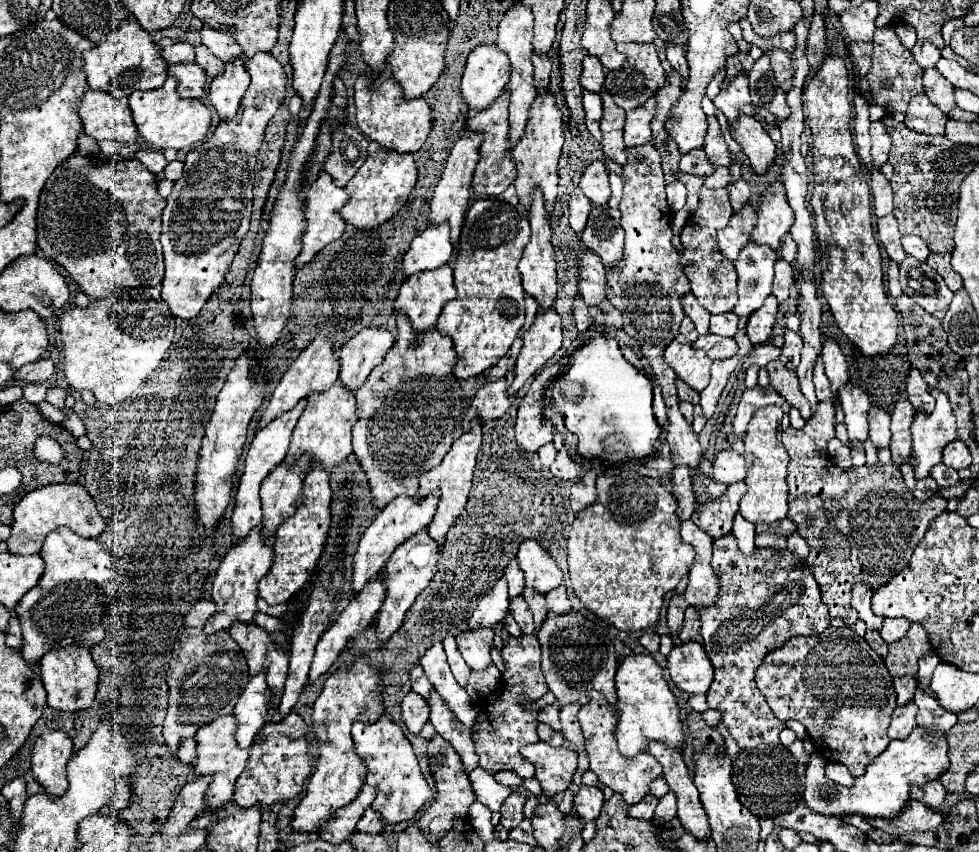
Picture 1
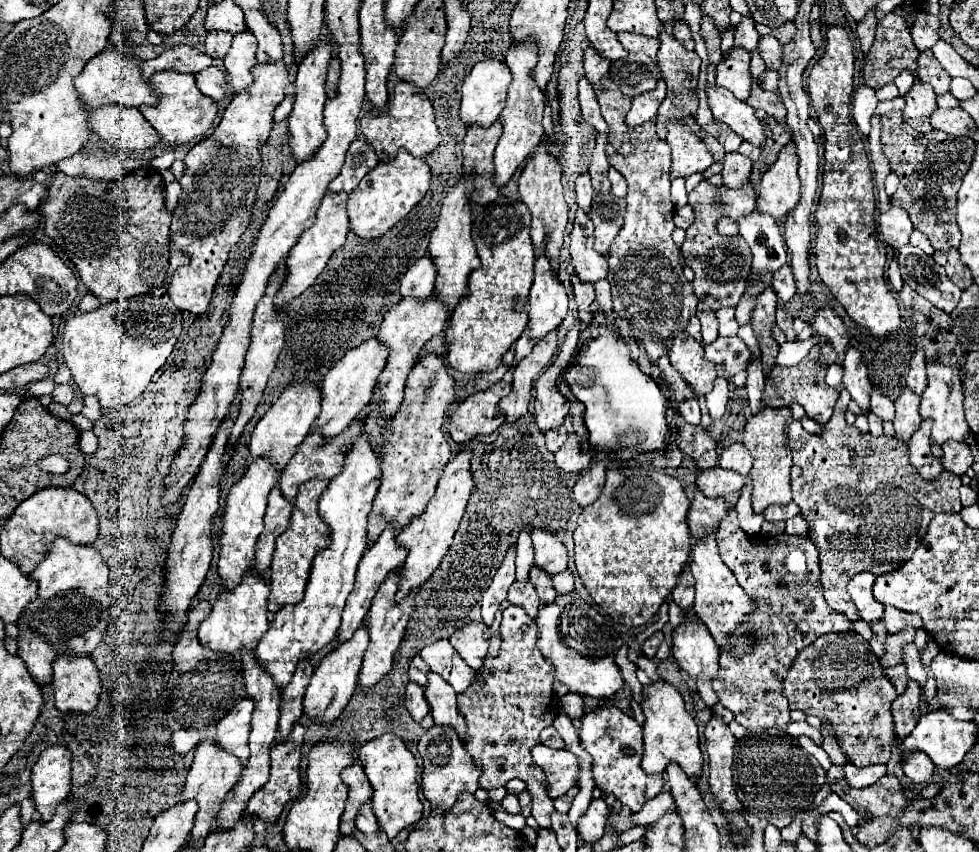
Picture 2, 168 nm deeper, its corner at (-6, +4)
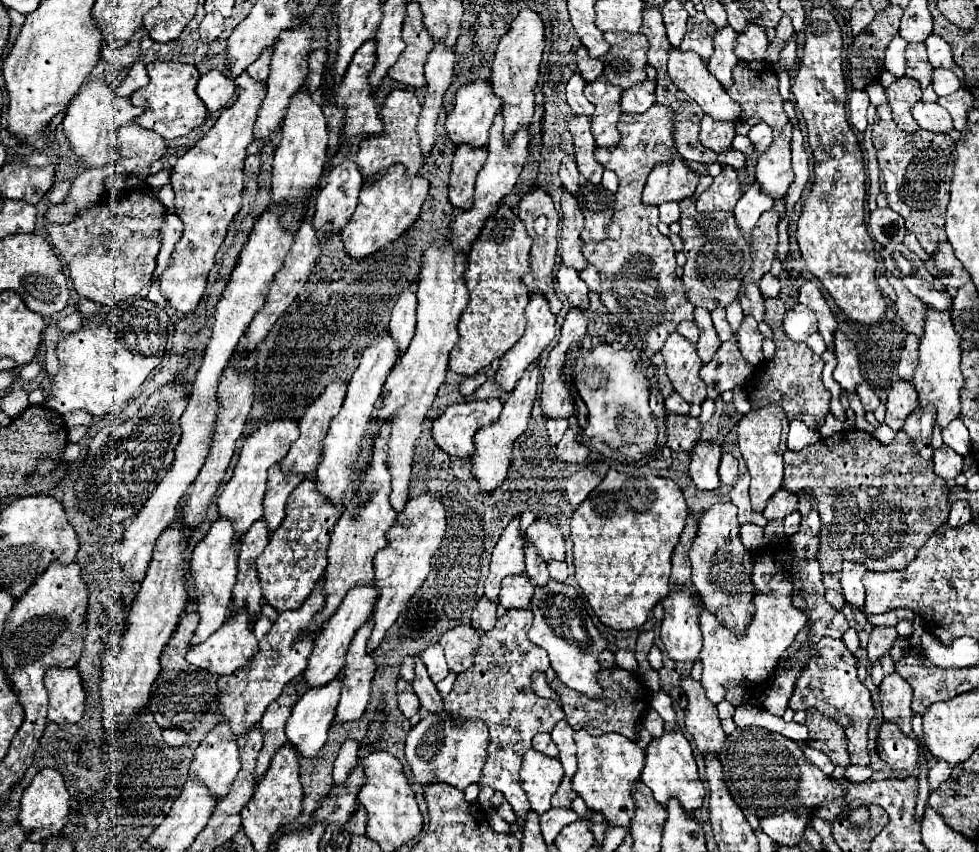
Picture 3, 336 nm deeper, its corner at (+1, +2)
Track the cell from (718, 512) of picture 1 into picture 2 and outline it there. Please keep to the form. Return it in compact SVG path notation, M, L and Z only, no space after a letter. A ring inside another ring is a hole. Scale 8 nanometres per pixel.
M720 466L712 468L712 470L700 470L698 476L696 476L696 486L698 490L708 496L708 498L734 498L746 484L746 476L736 476L736 472L732 470L722 470Z

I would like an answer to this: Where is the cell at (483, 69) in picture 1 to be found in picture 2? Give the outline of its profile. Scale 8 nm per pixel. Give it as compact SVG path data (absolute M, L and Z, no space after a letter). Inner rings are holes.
M490 58L478 62L462 86L460 120L466 126L476 124L482 128L494 124L504 108L510 80L512 76L504 62Z

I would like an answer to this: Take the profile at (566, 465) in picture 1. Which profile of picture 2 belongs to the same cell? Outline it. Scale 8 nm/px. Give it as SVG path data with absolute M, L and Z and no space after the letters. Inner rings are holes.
M570 434L568 440L564 442L564 446L554 456L556 456L556 464L562 470L566 470L566 472L578 472L578 474L588 470L592 460L592 456L589 453L580 450L576 434Z

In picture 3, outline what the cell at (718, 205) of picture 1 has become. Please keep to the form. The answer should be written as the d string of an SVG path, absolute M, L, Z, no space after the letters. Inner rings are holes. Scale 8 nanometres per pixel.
M683 198L679 202L679 208L679 236L683 240L683 254L687 256L687 262L683 266L683 284L687 290L687 298L695 306L703 306L709 312L715 308L727 308L737 298L741 280L751 266L749 244L743 240L731 212L699 214L695 210L693 198Z

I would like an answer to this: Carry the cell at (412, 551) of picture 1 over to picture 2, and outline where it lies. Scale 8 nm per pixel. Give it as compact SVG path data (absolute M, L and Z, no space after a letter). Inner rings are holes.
M396 572L396 576L390 576L382 586L380 590L376 592L374 600L372 600L372 606L366 614L366 628L368 628L368 634L370 634L370 644L366 648L366 654L364 654L364 662L362 662L362 668L360 668L360 674L358 674L358 688L362 688L362 692L370 690L376 682L382 680L384 674L390 672L392 668L392 656L402 640L402 634L406 630L406 624L408 624L408 618L414 610L414 596L418 590L414 590L408 600L396 604L392 602L394 600L394 594L396 594L396 580L400 580L400 572Z

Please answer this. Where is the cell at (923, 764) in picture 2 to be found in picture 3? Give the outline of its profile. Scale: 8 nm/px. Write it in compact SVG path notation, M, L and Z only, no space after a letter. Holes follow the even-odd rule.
M883 722L879 730L877 752L893 770L907 772L907 774L917 772L919 742L915 738L901 734L901 730L895 724Z

